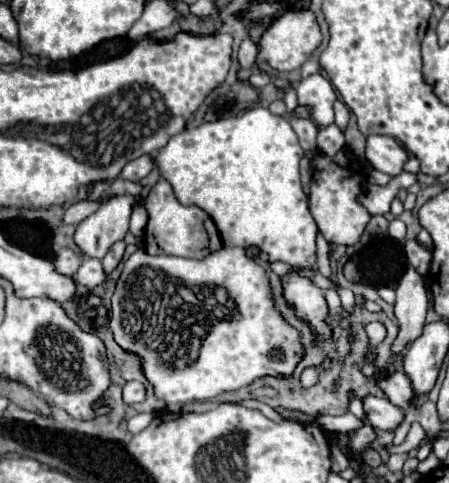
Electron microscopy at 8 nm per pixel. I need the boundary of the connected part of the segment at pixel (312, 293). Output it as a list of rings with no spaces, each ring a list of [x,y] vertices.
[[[288,273],[282,277],[284,295],[288,303],[294,305],[298,315],[318,331],[318,337],[330,337],[330,329],[324,323],[324,315],[328,313],[328,305],[324,293],[306,277],[296,277],[296,273]]]

